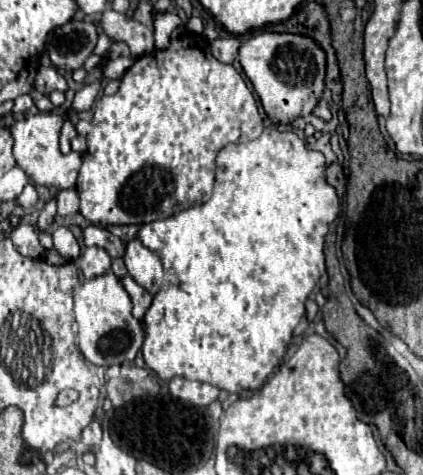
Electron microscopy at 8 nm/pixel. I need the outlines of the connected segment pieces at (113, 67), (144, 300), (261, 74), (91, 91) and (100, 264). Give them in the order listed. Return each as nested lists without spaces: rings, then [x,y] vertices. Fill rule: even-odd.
[[[124,56],[108,62],[108,66],[104,66],[104,78],[116,78],[116,80],[120,80],[122,74],[132,66],[132,62],[134,62],[132,58],[124,58]]]
[[[122,276],[120,282],[124,284],[124,288],[126,288],[126,292],[128,292],[130,300],[132,300],[132,304],[134,304],[134,316],[138,320],[142,320],[144,312],[148,310],[150,302],[152,302],[152,294],[146,288],[142,288],[132,276]]]
[[[258,32],[240,46],[238,58],[272,122],[288,124],[308,116],[326,88],[326,52],[310,36]]]
[[[92,82],[92,84],[86,84],[82,90],[76,92],[74,100],[72,100],[72,110],[74,112],[86,112],[92,108],[94,104],[94,98],[100,90],[100,82]]]
[[[86,248],[78,258],[80,272],[90,280],[110,270],[110,256],[102,248]]]

